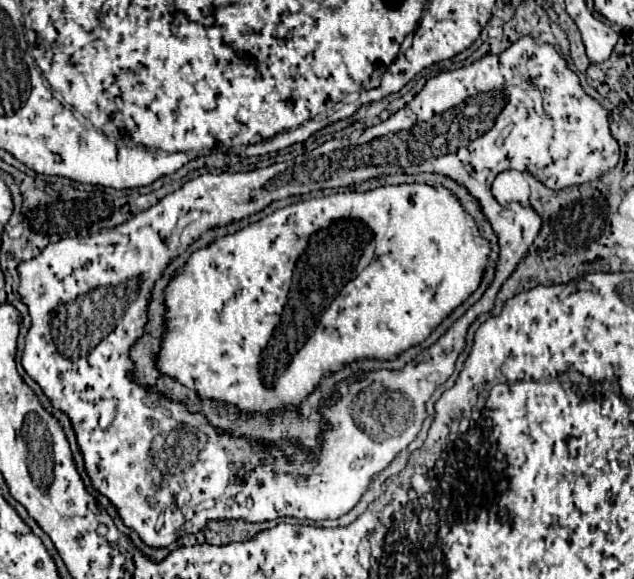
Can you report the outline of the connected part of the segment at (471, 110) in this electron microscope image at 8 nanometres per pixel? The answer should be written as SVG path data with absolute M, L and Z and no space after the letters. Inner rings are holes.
M522 37L500 55L486 55L468 67L444 71L428 79L422 91L404 109L390 119L368 127L356 143L332 139L308 155L274 163L264 169L224 171L218 175L206 173L184 183L178 191L166 195L158 205L138 213L124 225L106 229L88 239L76 237L50 243L38 257L18 267L18 291L32 317L22 367L44 389L54 407L70 417L92 485L116 505L122 521L136 529L140 539L150 547L166 547L182 535L198 533L210 519L242 517L250 523L276 517L314 521L338 519L360 501L370 479L388 467L388 463L414 441L426 417L424 403L436 387L446 383L452 375L456 357L464 349L468 325L480 313L492 309L500 285L512 275L512 269L516 269L520 257L528 253L540 231L540 217L530 207L516 203L500 207L500 203L492 199L490 185L498 171L502 171L502 167L530 171L544 181L546 187L564 189L598 179L618 163L618 153L618 143L608 129L608 111L582 91L576 73L566 67L566 61L558 55L556 47L540 45L532 37ZM394 173L438 173L462 185L468 195L478 201L482 215L492 225L494 235L498 235L500 259L494 281L434 345L422 349L404 369L358 371L352 381L338 383L336 403L318 409L322 421L330 425L330 429L322 431L322 445L318 451L308 453L302 445L288 445L282 441L262 449L246 437L230 437L228 433L214 429L202 413L190 413L186 403L170 401L134 381L130 349L144 333L148 321L146 309L152 299L154 283L164 275L170 261L184 253L202 233L246 219L278 199L328 187L352 187L366 179ZM92 293L104 293L96 305L116 305L116 309L92 309Z

